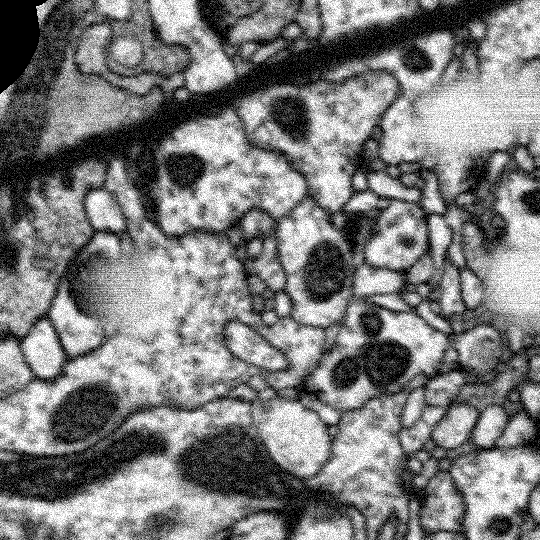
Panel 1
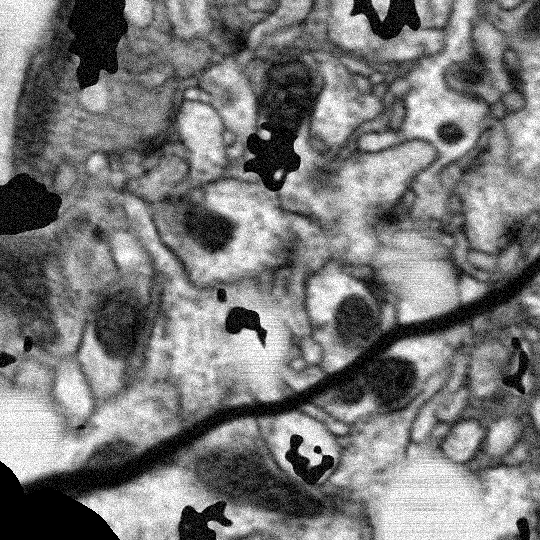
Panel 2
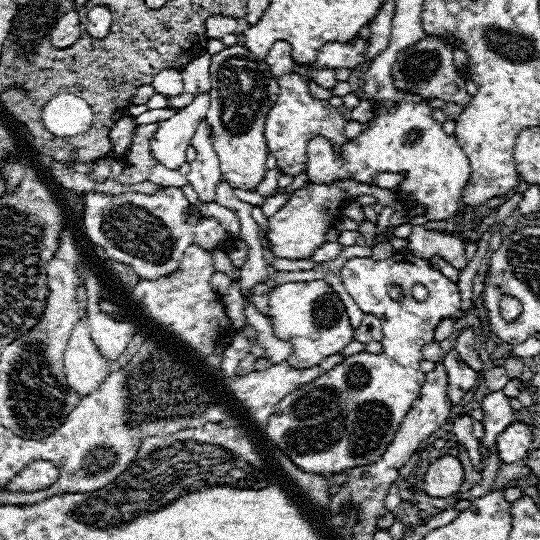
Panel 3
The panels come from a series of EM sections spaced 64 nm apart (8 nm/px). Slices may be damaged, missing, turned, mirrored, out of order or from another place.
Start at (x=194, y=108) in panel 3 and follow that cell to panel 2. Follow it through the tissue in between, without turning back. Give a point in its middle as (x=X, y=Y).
(x=198, y=125)

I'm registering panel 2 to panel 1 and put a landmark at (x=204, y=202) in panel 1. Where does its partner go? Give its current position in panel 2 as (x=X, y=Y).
(x=235, y=262)

